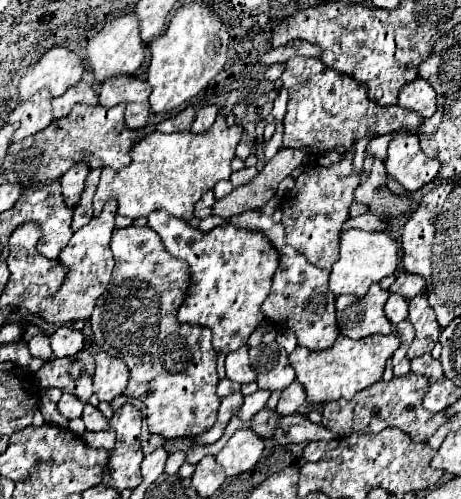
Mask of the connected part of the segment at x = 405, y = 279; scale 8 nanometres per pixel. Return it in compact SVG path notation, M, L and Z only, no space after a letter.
M399 273L397 281L389 287L389 293L399 293L403 295L407 301L413 299L415 295L419 295L421 291L425 291L425 281L419 275L411 275L411 273Z

